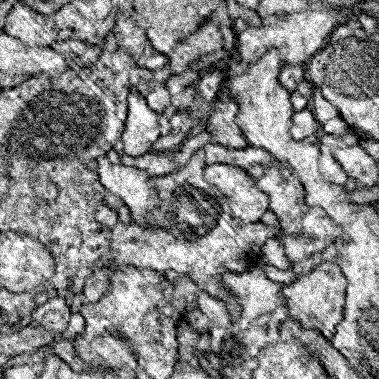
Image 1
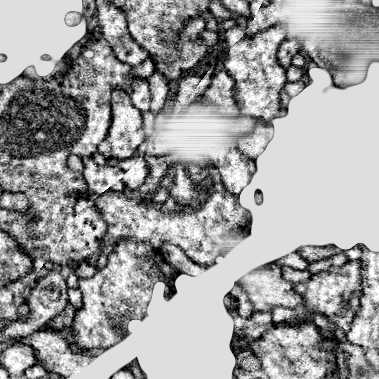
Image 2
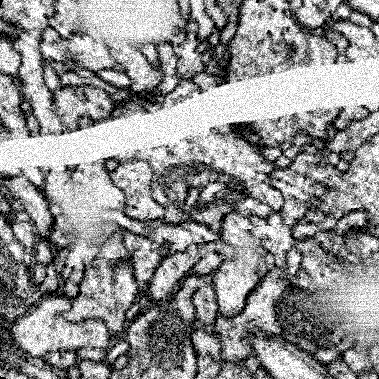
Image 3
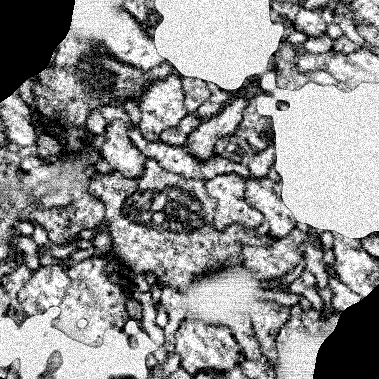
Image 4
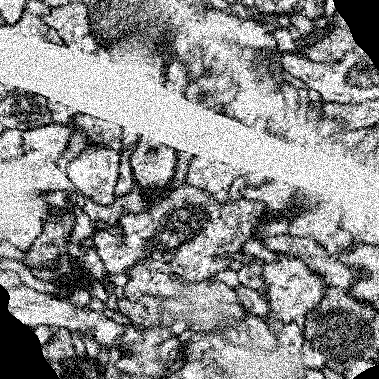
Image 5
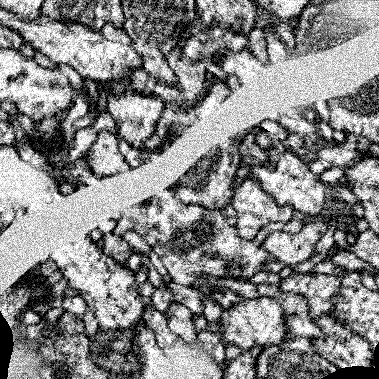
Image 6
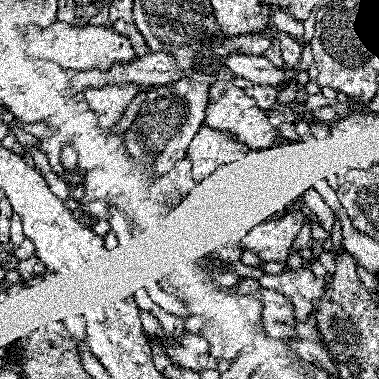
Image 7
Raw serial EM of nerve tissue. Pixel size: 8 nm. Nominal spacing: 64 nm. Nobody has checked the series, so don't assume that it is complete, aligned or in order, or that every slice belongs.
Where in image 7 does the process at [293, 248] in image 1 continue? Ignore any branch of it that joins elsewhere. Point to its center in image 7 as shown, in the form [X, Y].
[272, 240]

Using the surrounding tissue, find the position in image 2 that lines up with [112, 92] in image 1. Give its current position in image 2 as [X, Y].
[95, 90]

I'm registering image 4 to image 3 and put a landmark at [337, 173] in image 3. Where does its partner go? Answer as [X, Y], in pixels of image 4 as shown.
[33, 226]

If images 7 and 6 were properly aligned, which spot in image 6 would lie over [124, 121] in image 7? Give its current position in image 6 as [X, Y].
[148, 140]

